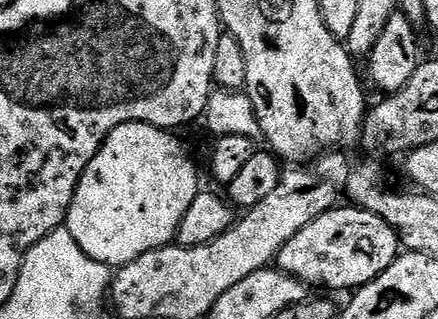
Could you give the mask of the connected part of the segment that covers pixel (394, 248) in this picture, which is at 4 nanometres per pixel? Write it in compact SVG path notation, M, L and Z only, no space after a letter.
M334 207L326 214L318 214L310 226L302 226L276 255L275 267L313 289L333 288L345 294L374 282L402 254L400 239L390 222L378 214L365 208L347 207Z

